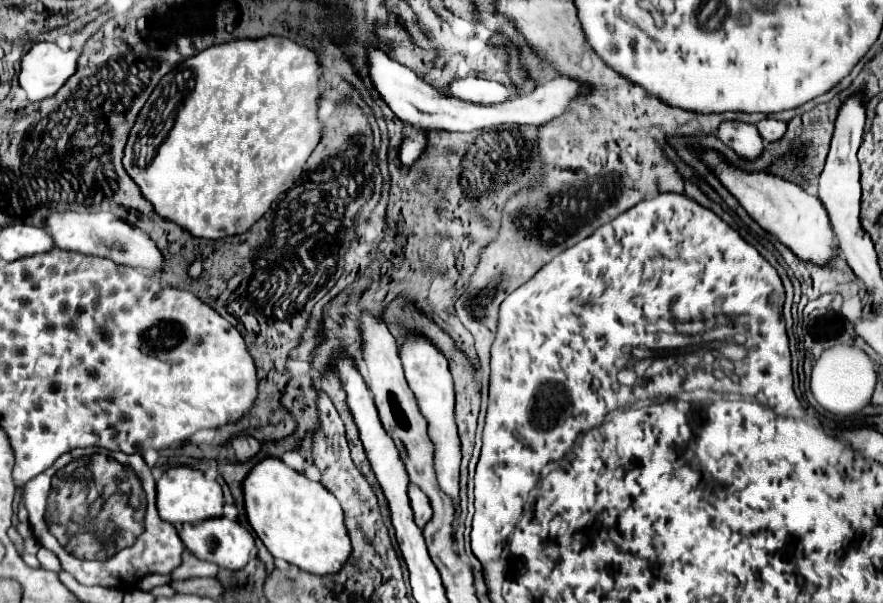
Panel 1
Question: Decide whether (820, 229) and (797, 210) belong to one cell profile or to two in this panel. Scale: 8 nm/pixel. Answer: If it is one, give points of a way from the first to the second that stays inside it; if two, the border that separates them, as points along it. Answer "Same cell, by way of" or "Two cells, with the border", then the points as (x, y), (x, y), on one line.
Same cell, by way of (809, 219)

